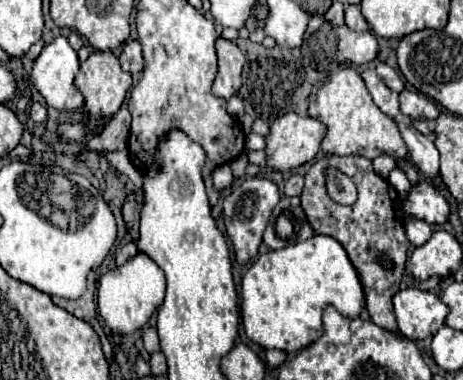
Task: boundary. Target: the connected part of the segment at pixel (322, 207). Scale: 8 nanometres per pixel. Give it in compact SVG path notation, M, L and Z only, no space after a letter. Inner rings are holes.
M322 156L312 164L312 168L304 176L306 184L300 194L302 210L308 218L308 224L316 234L332 236L342 244L346 250L350 262L354 264L364 296L366 296L366 308L370 312L370 318L392 332L398 332L396 318L392 314L392 296L400 290L400 278L404 274L404 264L408 256L410 242L404 232L404 222L398 218L402 210L402 198L396 192L396 188L390 186L388 180L378 176L372 168L372 162L364 156ZM336 168L344 172L358 188L358 202L352 206L336 204L326 194L326 170Z

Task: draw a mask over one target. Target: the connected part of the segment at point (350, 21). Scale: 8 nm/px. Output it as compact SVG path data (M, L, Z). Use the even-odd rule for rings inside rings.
M346 6L346 26L350 30L366 30L368 24L360 14L360 6Z

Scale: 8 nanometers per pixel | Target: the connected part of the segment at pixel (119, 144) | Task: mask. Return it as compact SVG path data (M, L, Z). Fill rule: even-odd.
M126 104L114 114L110 124L98 134L96 140L90 140L86 148L100 150L100 152L118 152L128 150L128 136L130 136L130 112Z

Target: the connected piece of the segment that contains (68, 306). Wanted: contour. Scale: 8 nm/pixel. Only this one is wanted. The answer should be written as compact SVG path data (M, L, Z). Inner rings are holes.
M88 274L88 288L78 300L66 300L66 298L52 298L56 306L68 310L76 318L88 322L96 332L100 332L100 324L96 320L96 302L94 302L94 292L96 292L96 274Z

